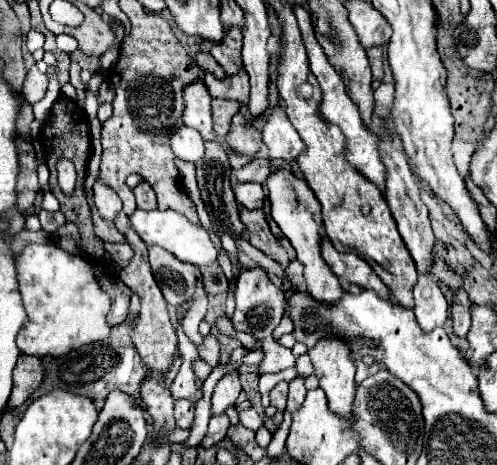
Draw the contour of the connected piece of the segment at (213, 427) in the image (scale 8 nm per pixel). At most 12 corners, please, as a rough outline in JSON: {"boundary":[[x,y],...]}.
{"boundary":[[226,413],[212,415],[202,447],[212,447],[226,437]]}

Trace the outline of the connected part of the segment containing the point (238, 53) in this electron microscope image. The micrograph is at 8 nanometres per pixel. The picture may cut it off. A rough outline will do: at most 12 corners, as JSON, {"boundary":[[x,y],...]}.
{"boundary":[[230,27],[210,55],[228,75],[244,69],[242,31]]}

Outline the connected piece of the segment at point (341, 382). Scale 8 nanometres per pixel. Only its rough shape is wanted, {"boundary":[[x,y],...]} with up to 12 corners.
{"boundary":[[324,335],[308,355],[330,409],[348,417],[356,365],[348,343]]}

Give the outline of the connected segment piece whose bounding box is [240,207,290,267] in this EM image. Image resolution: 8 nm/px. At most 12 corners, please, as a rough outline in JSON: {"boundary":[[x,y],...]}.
{"boundary":[[240,207],[250,245],[282,267],[284,247],[272,235],[262,209]]}

